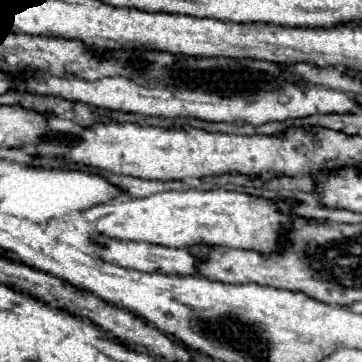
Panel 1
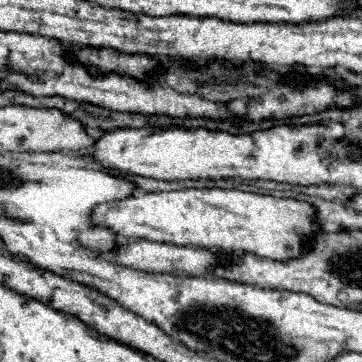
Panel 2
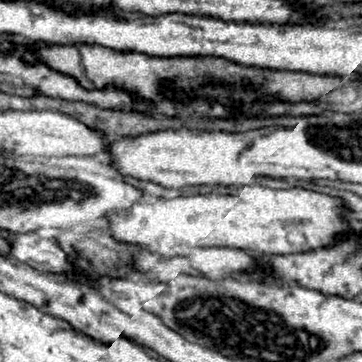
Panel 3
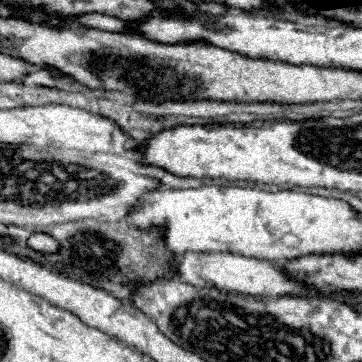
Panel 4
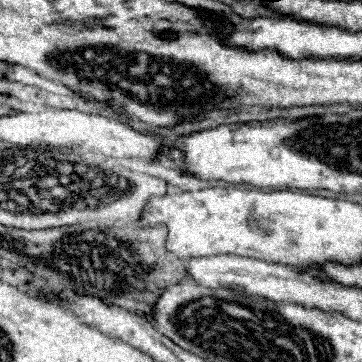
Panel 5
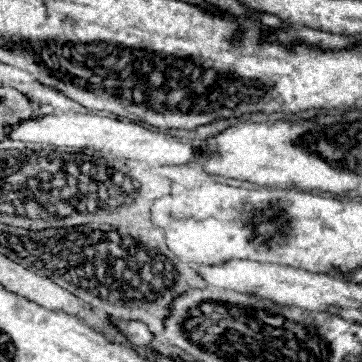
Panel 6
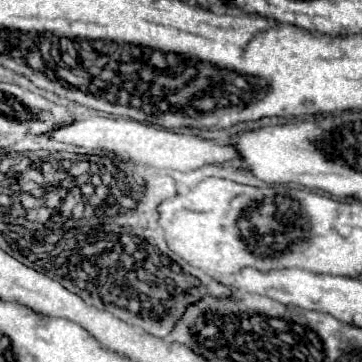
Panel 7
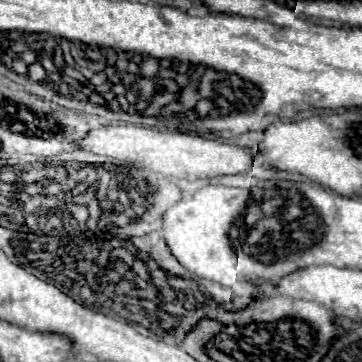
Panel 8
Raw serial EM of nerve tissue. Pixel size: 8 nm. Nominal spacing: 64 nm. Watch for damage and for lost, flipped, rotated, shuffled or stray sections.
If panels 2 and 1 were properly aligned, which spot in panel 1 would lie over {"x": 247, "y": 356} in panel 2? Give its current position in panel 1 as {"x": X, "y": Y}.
{"x": 246, "y": 356}

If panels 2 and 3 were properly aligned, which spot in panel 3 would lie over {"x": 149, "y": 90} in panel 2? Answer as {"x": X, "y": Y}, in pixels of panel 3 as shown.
{"x": 146, "y": 92}

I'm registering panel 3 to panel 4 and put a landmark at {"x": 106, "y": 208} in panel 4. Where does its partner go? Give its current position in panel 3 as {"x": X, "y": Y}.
{"x": 101, "y": 217}

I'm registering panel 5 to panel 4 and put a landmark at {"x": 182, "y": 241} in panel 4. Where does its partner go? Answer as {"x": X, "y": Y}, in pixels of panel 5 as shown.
{"x": 180, "y": 244}

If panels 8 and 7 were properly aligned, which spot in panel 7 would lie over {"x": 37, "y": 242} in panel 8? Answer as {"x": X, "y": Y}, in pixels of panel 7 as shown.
{"x": 35, "y": 235}

